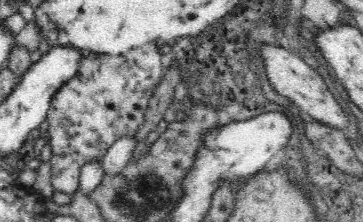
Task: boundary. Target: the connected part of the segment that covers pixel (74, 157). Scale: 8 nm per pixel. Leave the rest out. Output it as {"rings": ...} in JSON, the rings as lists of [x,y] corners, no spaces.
{"rings":[[[149,39],[139,47],[131,47],[125,53],[105,55],[89,53],[77,73],[61,85],[47,111],[49,123],[49,149],[51,161],[51,183],[55,191],[73,195],[79,189],[79,173],[89,163],[103,163],[107,149],[123,135],[137,135],[145,123],[149,101],[153,99],[155,87],[165,75],[161,67],[161,43]]]}

